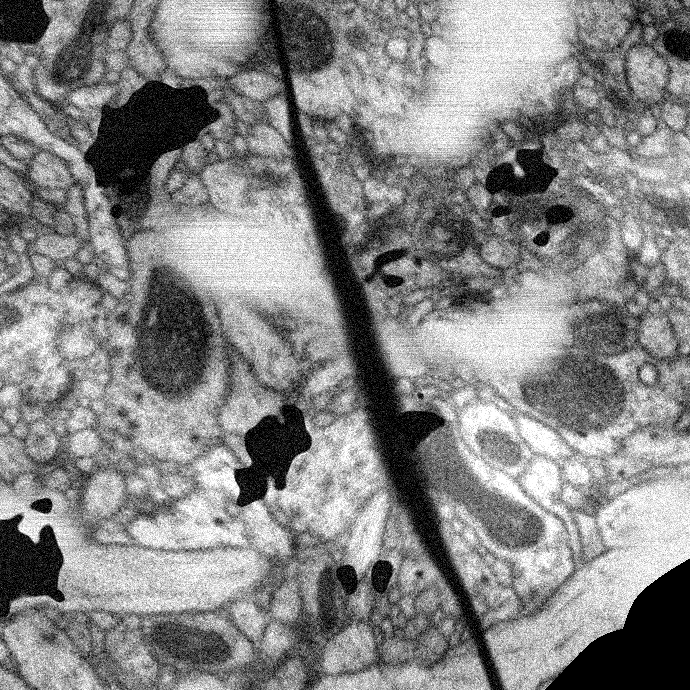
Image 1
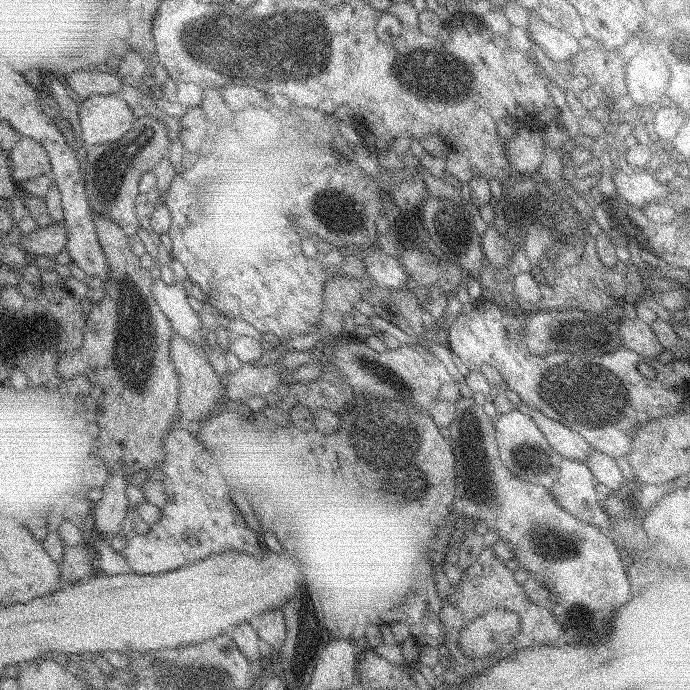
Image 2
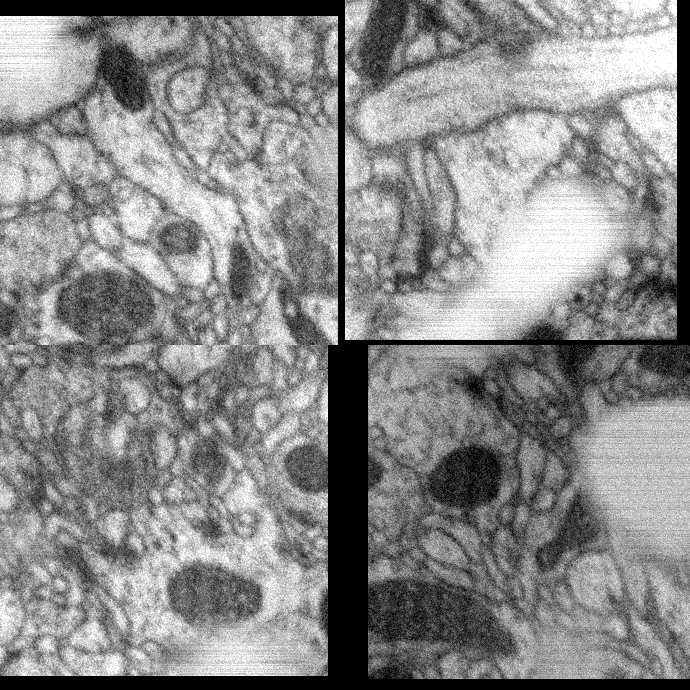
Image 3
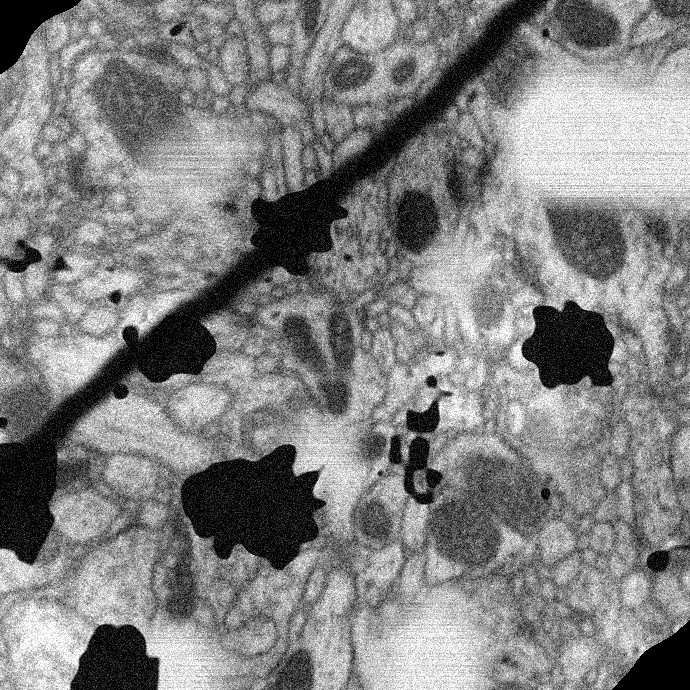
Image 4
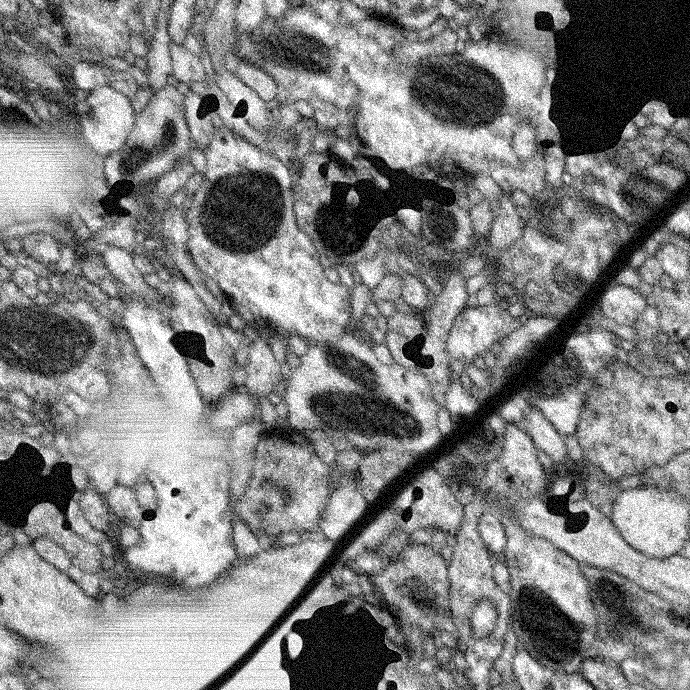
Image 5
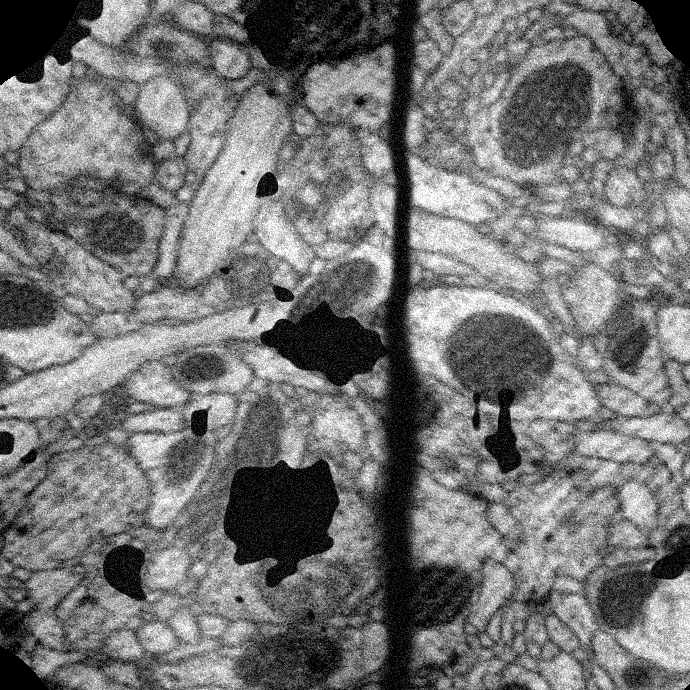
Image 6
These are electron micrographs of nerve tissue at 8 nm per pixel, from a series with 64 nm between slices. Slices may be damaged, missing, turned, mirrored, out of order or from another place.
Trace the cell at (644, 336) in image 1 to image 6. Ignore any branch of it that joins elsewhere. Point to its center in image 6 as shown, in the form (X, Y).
(167, 566)

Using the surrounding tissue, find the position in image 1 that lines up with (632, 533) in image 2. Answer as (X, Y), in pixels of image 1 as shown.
(582, 521)

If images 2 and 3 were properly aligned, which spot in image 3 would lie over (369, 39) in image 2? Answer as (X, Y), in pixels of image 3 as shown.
(277, 628)

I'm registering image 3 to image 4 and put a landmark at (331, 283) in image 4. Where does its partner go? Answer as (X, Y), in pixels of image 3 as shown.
(403, 365)

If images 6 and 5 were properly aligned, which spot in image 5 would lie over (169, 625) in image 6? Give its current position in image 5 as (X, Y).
(652, 258)

